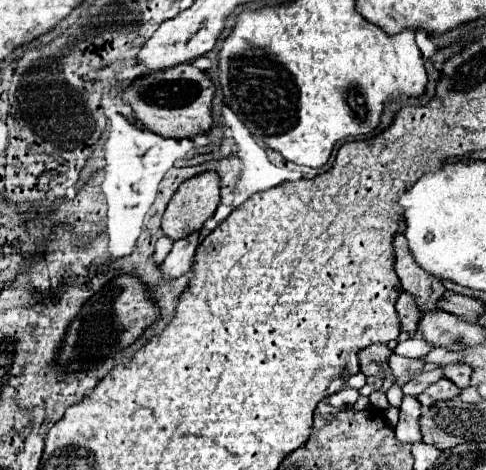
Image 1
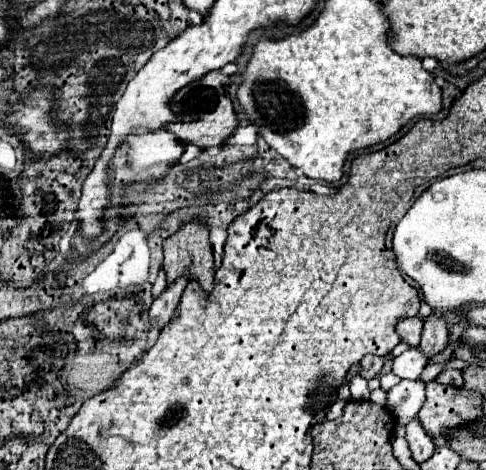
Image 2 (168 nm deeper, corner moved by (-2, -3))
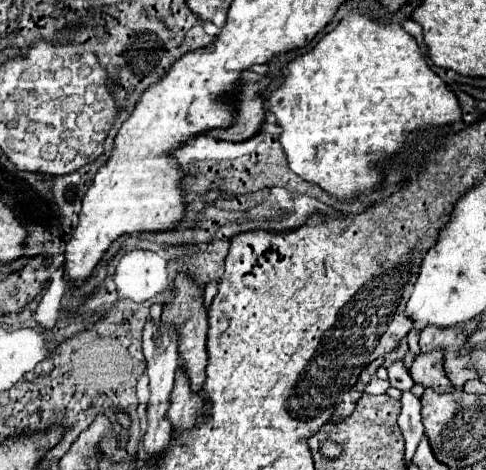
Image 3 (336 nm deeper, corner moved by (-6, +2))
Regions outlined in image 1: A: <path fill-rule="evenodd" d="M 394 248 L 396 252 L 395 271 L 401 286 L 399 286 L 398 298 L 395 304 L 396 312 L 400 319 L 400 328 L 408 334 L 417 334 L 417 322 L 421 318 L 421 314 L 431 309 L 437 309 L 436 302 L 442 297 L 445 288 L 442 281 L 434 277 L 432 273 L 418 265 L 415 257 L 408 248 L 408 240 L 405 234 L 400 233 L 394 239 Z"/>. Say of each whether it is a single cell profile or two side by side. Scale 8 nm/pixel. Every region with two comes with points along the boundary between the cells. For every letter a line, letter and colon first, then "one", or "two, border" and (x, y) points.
A: two, border (400, 286), (412, 295), (421, 313)

